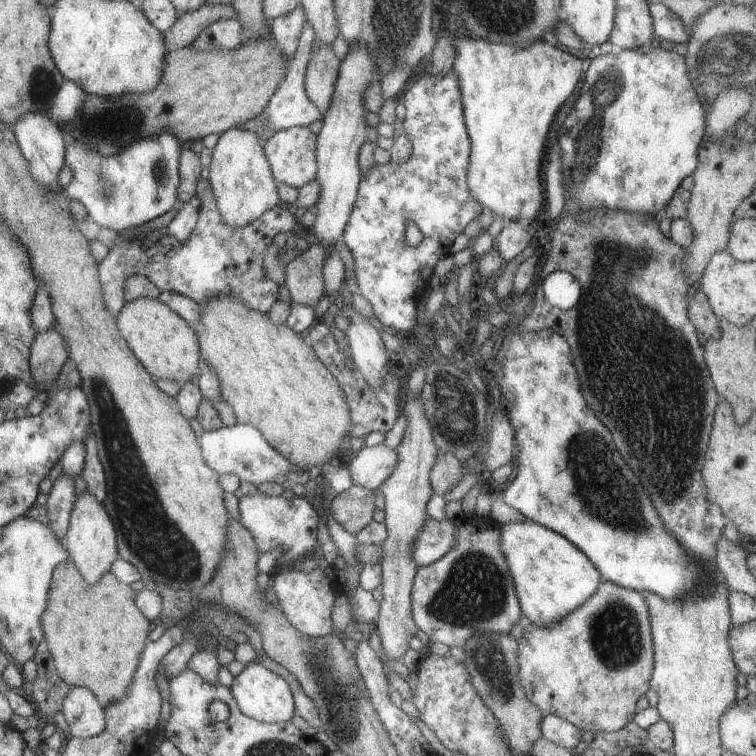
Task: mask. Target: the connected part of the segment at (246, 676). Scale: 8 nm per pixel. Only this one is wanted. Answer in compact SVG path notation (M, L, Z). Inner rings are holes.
M256 661L246 665L245 669L234 678L229 689L238 703L240 712L260 722L288 722L295 715L294 695L288 682Z

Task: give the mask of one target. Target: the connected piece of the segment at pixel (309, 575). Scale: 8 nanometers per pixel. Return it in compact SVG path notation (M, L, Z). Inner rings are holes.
M290 567L272 573L271 584L282 611L302 634L320 637L334 632L332 610L336 590L332 588L332 580L339 575L339 572L335 569L333 572L333 576L328 577L319 567L312 572L296 571Z

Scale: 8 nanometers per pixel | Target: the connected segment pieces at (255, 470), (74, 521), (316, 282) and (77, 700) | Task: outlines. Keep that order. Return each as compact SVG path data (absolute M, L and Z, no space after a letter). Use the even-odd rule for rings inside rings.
M237 423L234 426L204 431L199 441L206 464L219 475L234 474L240 481L250 482L256 487L264 482L282 484L285 480L297 477L294 466L284 458L284 454L274 450L264 440L260 430L256 430L252 425Z
M88 490L76 496L74 500L68 532L64 538L64 547L90 586L96 584L102 578L102 574L110 570L112 562L119 557L113 520L109 517L105 504L96 500Z
M322 242L311 245L286 265L285 284L294 303L315 308L325 294L323 263L328 248Z
M71 687L63 704L70 736L92 738L106 728L105 707L89 688Z

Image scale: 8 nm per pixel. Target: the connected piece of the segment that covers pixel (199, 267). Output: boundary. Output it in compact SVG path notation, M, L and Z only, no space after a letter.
M202 177L196 184L195 200L200 204L198 222L186 242L180 242L172 234L162 231L162 237L148 249L140 246L138 238L118 238L110 247L107 256L98 265L98 270L104 304L113 316L117 317L126 303L122 294L124 283L130 276L136 275L146 276L156 284L158 290L176 292L200 304L218 294L236 294L236 298L246 302L250 308L267 314L278 301L279 285L266 276L262 258L266 248L273 244L277 236L291 234L298 221L296 213L291 208L276 206L246 226L232 228L224 224L218 212L212 184Z

